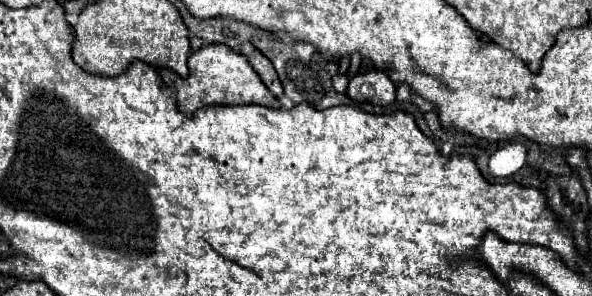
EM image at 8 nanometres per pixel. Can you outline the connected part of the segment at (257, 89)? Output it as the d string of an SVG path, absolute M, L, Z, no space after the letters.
M210 44L206 48L200 48L188 58L188 67L189 74L186 78L180 78L172 70L160 70L160 76L164 78L166 86L174 90L178 108L186 116L192 116L196 110L210 104L262 104L270 108L280 108L278 98L260 82L260 76L254 68L250 68L248 60L224 44Z

